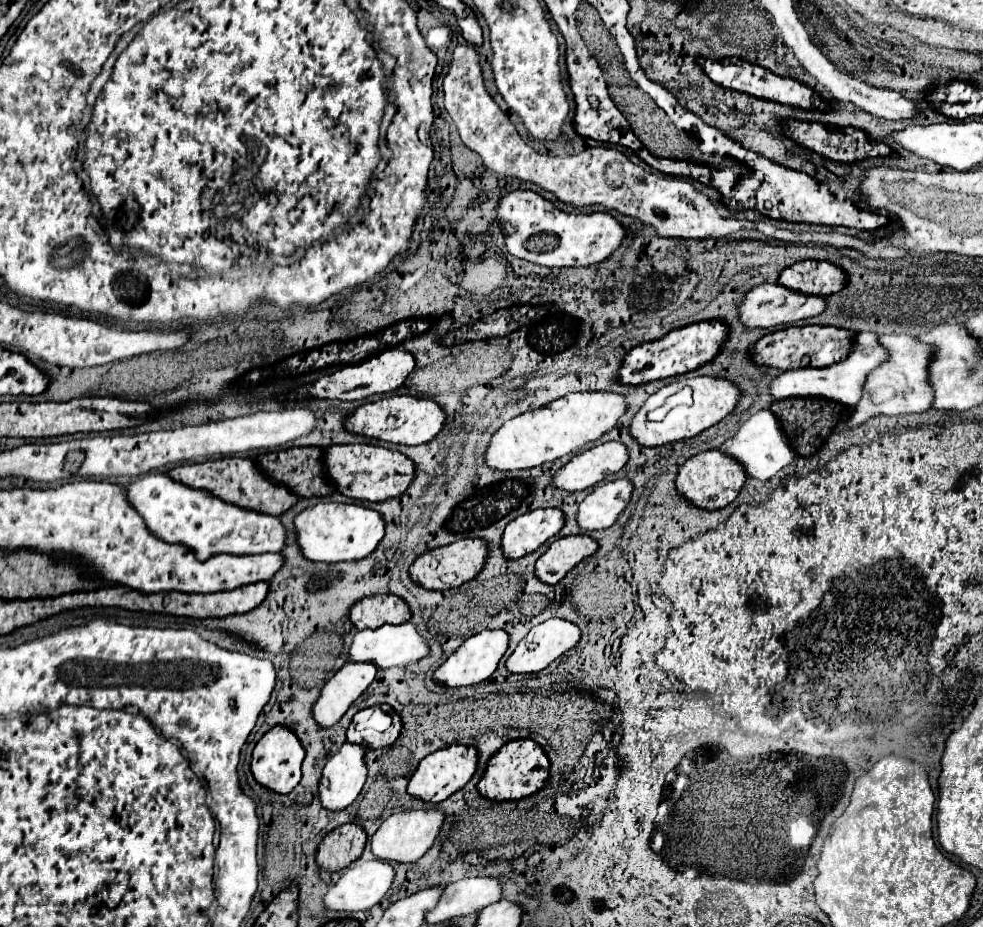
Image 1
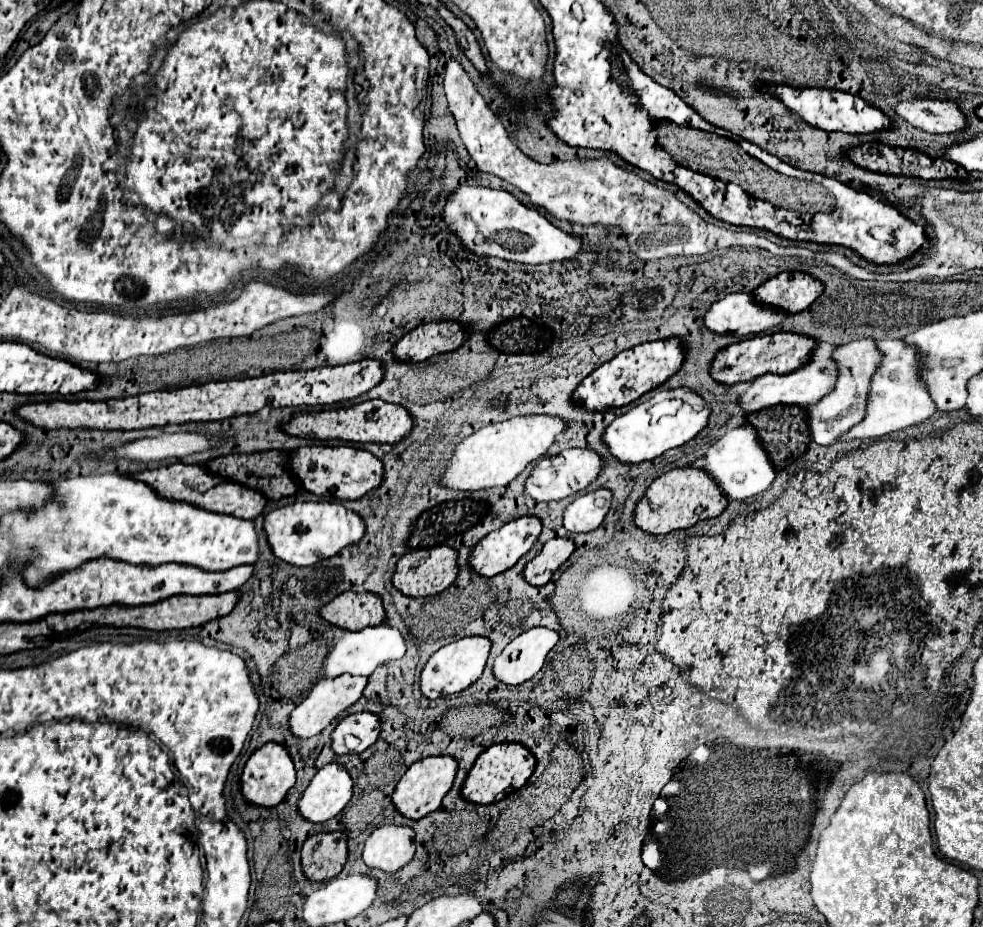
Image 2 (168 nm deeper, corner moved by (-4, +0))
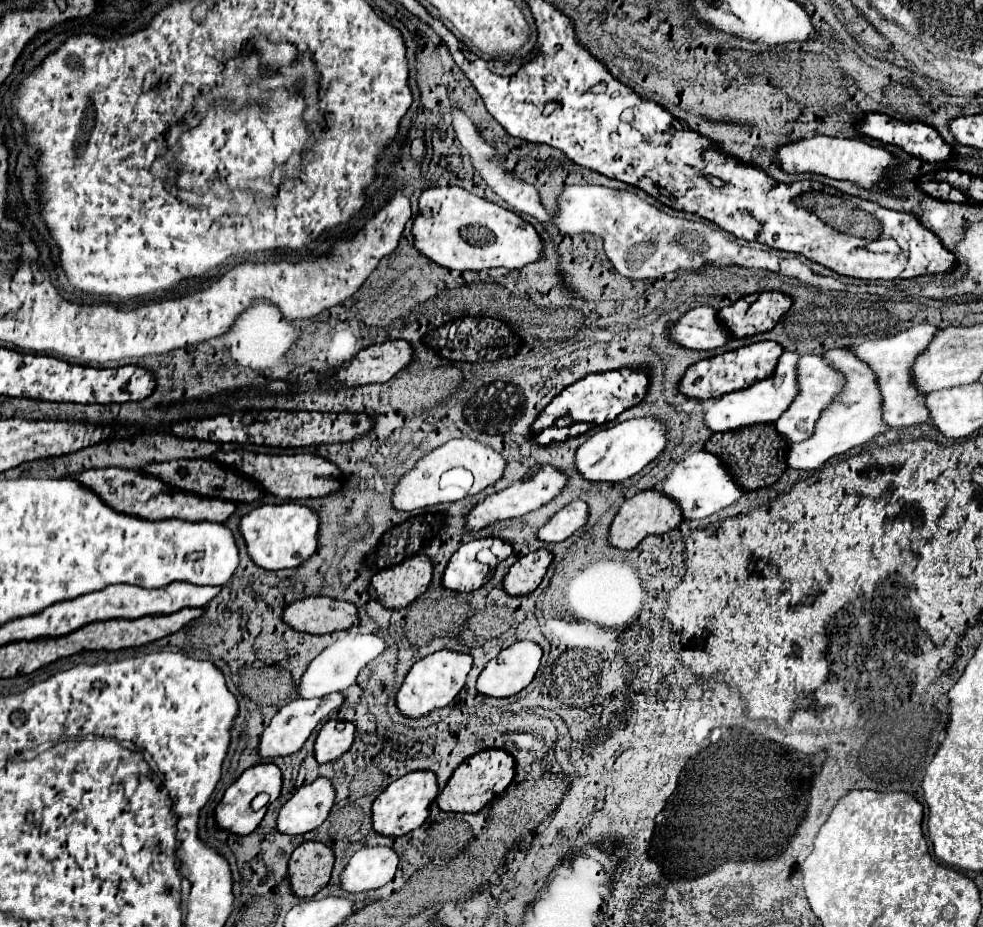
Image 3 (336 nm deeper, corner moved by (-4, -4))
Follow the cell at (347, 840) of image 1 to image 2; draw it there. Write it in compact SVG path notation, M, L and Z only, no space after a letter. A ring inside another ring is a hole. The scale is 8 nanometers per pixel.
M315 833L301 847L301 867L309 881L325 883L341 873L347 861L345 833Z

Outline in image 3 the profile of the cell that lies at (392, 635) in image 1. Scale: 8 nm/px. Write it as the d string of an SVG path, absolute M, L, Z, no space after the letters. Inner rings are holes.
M339 633L337 641L331 643L327 649L323 649L307 667L307 671L301 677L301 683L297 687L299 697L325 697L329 693L345 691L357 681L359 671L369 665L373 659L383 655L387 649L387 643L379 635L361 635L361 633Z

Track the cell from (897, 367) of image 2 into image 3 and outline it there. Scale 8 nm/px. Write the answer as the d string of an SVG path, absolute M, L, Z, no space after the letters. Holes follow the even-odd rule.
M831 349L825 353L825 357L835 369L845 375L847 385L843 389L843 395L837 397L837 401L833 401L819 417L813 437L791 445L787 455L787 465L791 469L819 469L833 455L845 453L847 445L865 445L877 435L883 435L891 429L889 425L883 425L883 401L879 401L879 387L875 385L875 373L871 373L871 367L863 365L863 361L859 361L859 357L855 357L855 353L849 349Z

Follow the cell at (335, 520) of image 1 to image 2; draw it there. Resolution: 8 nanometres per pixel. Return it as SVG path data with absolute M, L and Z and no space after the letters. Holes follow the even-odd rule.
M297 501L273 509L265 515L263 529L271 553L279 561L297 567L315 565L325 557L333 557L343 547L357 543L365 533L363 519L357 513L351 513L351 509L345 509L341 503L333 503L333 501Z

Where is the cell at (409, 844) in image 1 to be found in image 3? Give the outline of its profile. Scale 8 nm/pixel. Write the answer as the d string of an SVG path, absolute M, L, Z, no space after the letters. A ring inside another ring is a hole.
M365 845L351 857L349 865L341 873L341 887L347 893L379 889L393 881L397 867L399 855L393 847Z

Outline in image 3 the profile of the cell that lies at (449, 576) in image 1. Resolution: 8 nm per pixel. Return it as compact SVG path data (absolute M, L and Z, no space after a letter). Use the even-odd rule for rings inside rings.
M427 555L405 559L399 565L381 569L371 579L371 595L389 609L403 609L423 595L433 581L433 561Z

